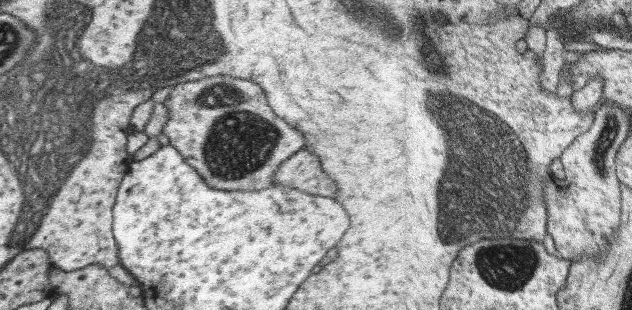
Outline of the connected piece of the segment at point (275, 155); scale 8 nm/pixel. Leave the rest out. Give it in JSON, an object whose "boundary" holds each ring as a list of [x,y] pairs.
{"boundary":[[[214,75],[213,78],[176,84],[164,104],[169,110],[164,135],[186,164],[196,169],[206,185],[213,189],[253,191],[268,188],[274,185],[274,172],[306,143],[301,130],[279,118],[272,111],[265,91],[249,79]]]}

